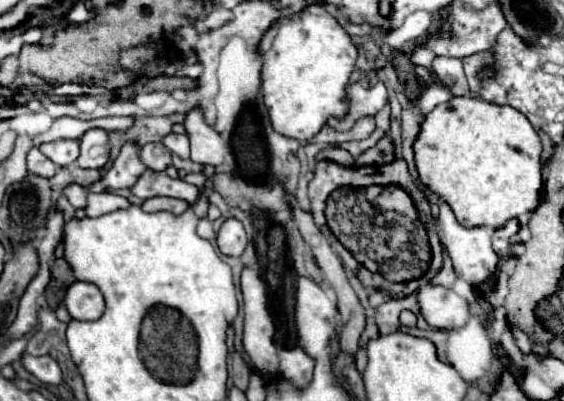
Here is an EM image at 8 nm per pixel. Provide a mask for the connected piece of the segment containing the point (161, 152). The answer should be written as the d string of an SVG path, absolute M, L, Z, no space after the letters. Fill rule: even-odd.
M161 142L145 144L141 150L141 160L145 162L147 168L163 172L171 164L171 152Z

